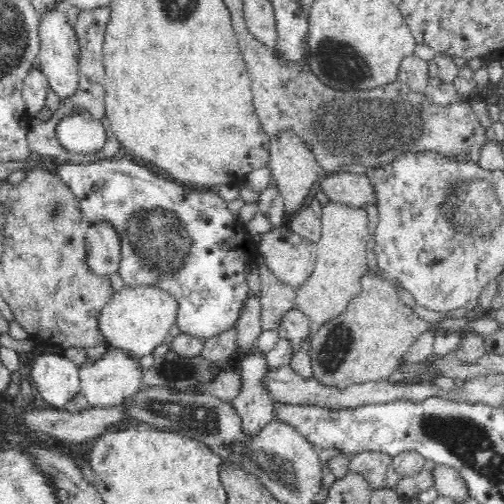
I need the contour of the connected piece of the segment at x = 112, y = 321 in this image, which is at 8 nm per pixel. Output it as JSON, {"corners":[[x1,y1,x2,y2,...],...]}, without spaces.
{"corners":[[124,284,101,310,99,323,109,340,108,347,124,348,139,358,165,342,172,324,177,322,178,311,178,299,169,289,157,284]]}

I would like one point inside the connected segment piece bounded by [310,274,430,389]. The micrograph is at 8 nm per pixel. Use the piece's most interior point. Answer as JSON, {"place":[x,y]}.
{"place":[364,343]}

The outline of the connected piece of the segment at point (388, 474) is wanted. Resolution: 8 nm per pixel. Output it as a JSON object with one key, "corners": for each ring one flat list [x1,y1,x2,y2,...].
{"corners":[[380,451,352,455,349,471,362,474,372,489,394,489,399,478,393,468,393,458]]}

